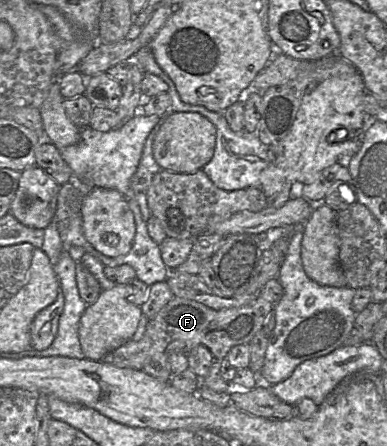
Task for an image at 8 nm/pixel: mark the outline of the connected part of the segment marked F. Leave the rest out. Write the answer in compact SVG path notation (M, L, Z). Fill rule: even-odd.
M256 295L250 304L239 308L214 310L208 306L180 297L173 297L153 319L148 321L144 335L139 341L129 340L106 354L101 361L120 368L140 370L162 382L170 382L173 375L168 358L174 352L187 354L198 345L206 346L216 360L223 360L231 347L248 344L262 329L274 304Z

